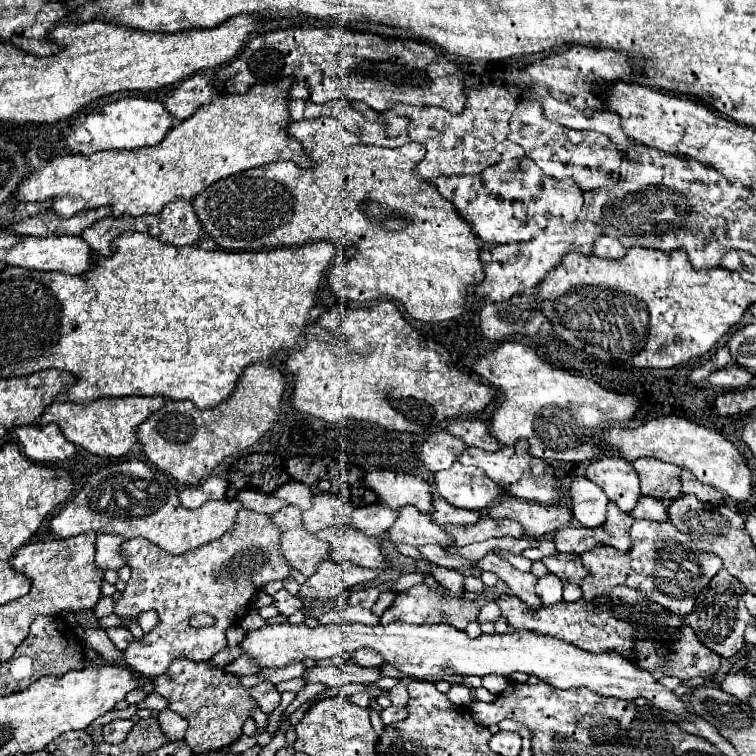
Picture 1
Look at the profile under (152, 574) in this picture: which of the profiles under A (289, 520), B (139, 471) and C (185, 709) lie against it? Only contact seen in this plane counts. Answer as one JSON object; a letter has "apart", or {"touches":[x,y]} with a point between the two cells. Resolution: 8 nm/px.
{"A":{"touches":[278,541]},"B":{"touches":[189,549]},"C":{"touches":[177,659]}}

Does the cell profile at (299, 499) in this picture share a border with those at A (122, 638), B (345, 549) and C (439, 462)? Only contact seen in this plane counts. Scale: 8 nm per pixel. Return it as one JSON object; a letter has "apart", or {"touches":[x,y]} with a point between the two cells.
{"A":"apart","B":"apart","C":"apart"}

